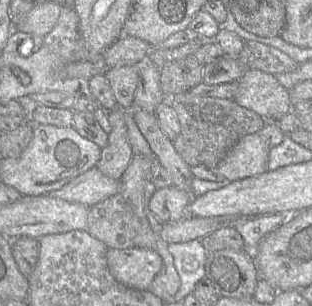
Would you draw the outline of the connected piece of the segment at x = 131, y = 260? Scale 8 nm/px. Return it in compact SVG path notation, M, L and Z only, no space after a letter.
M108 249L107 266L121 284L137 290L148 290L162 267L161 256L151 249Z

